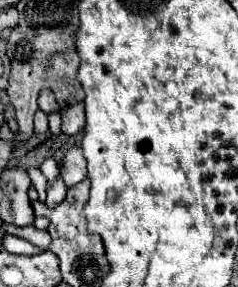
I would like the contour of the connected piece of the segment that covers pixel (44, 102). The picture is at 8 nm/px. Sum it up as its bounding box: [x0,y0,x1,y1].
[37,89,59,115]

